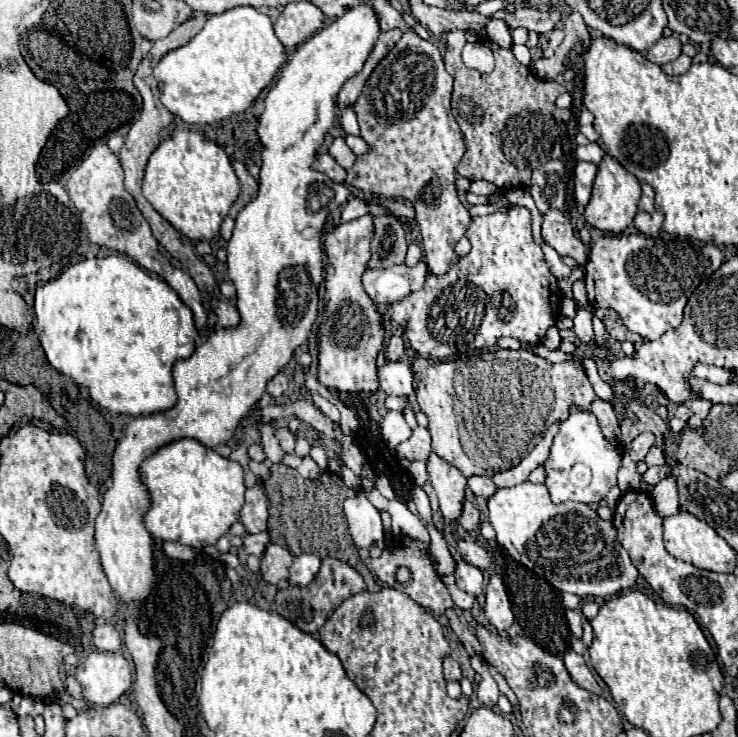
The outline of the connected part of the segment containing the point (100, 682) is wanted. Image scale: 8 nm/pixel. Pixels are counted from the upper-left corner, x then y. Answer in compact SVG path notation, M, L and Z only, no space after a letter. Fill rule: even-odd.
M94 651L72 671L84 691L84 699L96 707L108 707L132 685L132 665L122 653Z

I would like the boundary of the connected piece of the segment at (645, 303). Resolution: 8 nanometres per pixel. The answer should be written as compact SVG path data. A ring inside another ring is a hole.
M640 233L602 235L592 243L584 281L592 307L612 307L628 331L654 341L682 323L688 297L720 265L722 251L712 243L664 241Z

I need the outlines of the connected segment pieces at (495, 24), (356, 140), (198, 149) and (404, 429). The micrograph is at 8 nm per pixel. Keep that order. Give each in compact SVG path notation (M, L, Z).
M490 20L486 25L488 36L492 41L497 43L499 47L511 49L512 38L507 24L502 20Z
M346 135L346 143L348 143L348 147L350 147L356 155L364 155L364 153L368 153L368 151L370 151L368 143L364 143L364 139L360 139L360 137Z
M176 129L160 147L156 147L156 151L152 151L142 191L152 207L170 221L176 231L192 241L208 241L218 237L224 217L240 195L240 183L228 153L216 141L206 139L196 131Z
M388 411L388 415L382 421L380 431L382 431L384 443L388 445L388 449L394 449L398 443L406 441L410 437L410 433L412 433L412 429L404 421L404 417L400 413L396 413L396 411Z

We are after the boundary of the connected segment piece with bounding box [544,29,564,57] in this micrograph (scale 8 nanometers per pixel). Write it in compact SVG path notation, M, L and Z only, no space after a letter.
M554 29L550 33L550 41L548 41L548 49L544 51L544 57L550 57L556 51L556 47L562 43L562 39L564 39L564 31L562 29Z

